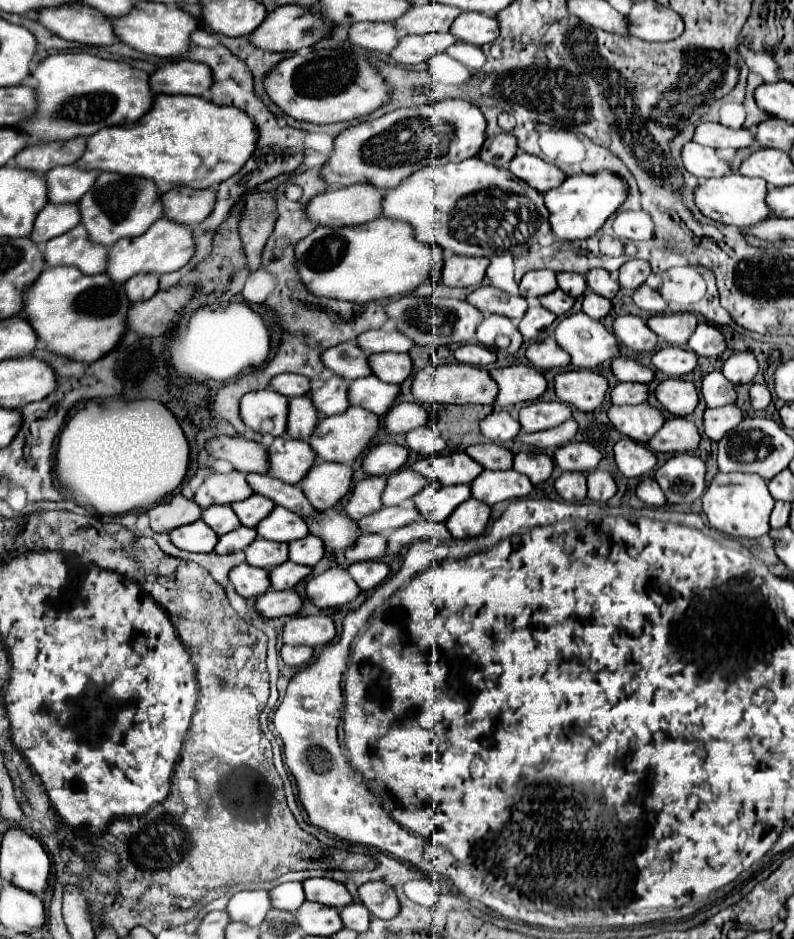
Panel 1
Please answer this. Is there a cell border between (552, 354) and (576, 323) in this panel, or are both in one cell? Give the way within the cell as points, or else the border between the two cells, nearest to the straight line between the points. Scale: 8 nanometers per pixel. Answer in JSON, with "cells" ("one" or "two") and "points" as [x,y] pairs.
{"cells":"two","points":[[553,334],[554,337],[556,337],[556,343],[559,344],[559,346],[563,348],[565,352],[568,352],[568,355],[571,355],[571,368]]}

